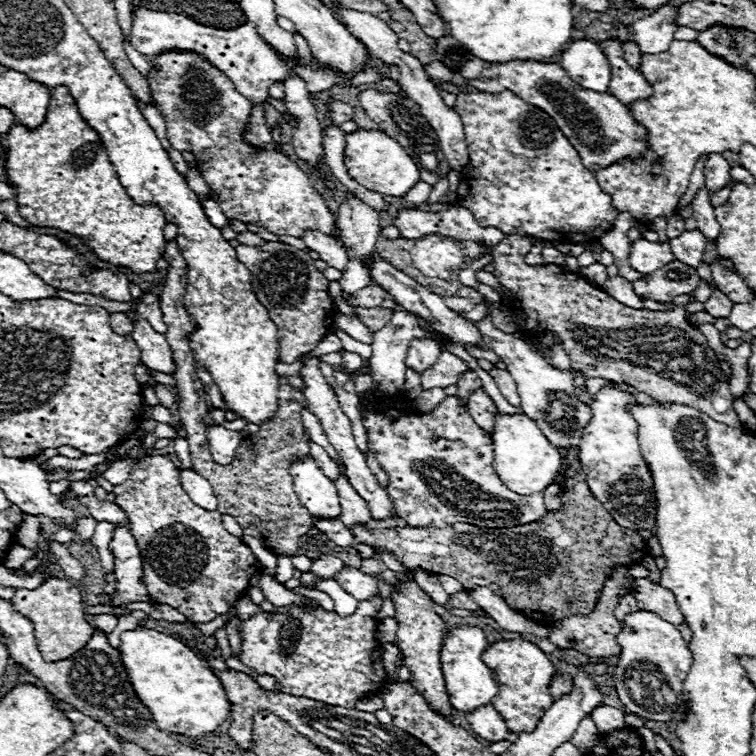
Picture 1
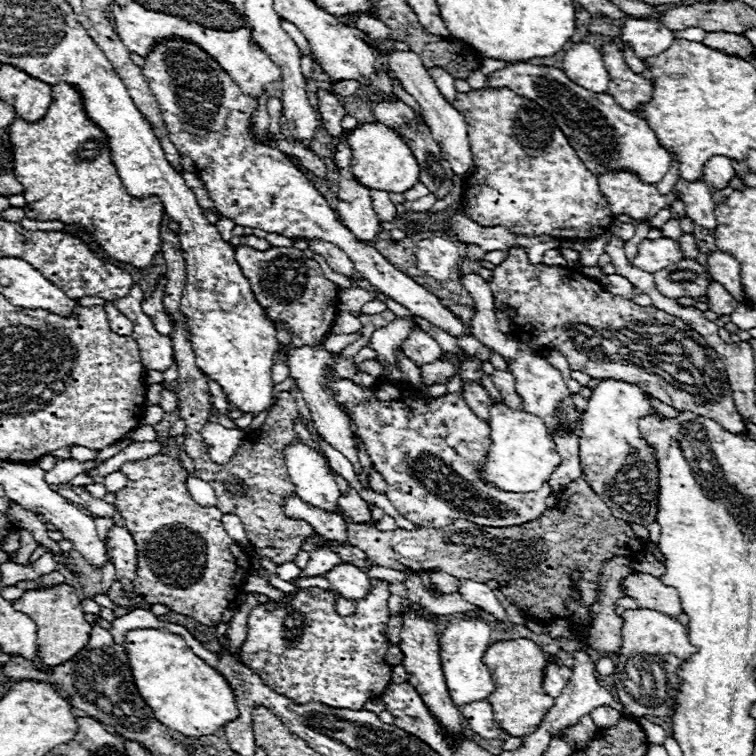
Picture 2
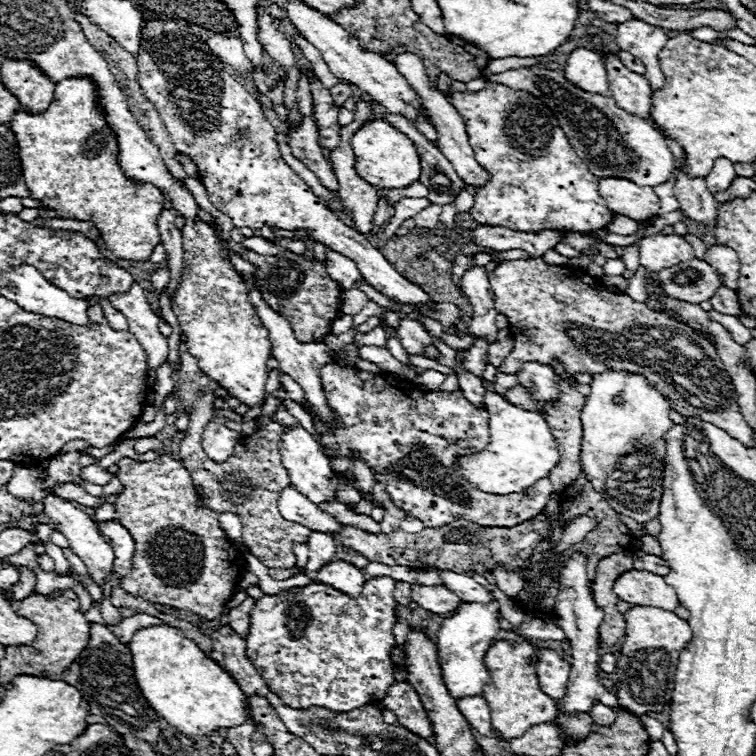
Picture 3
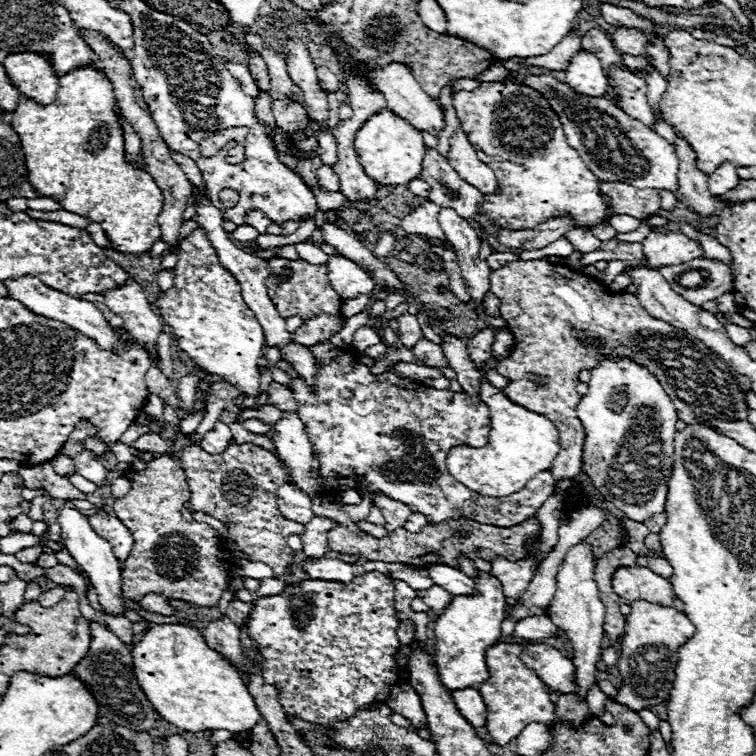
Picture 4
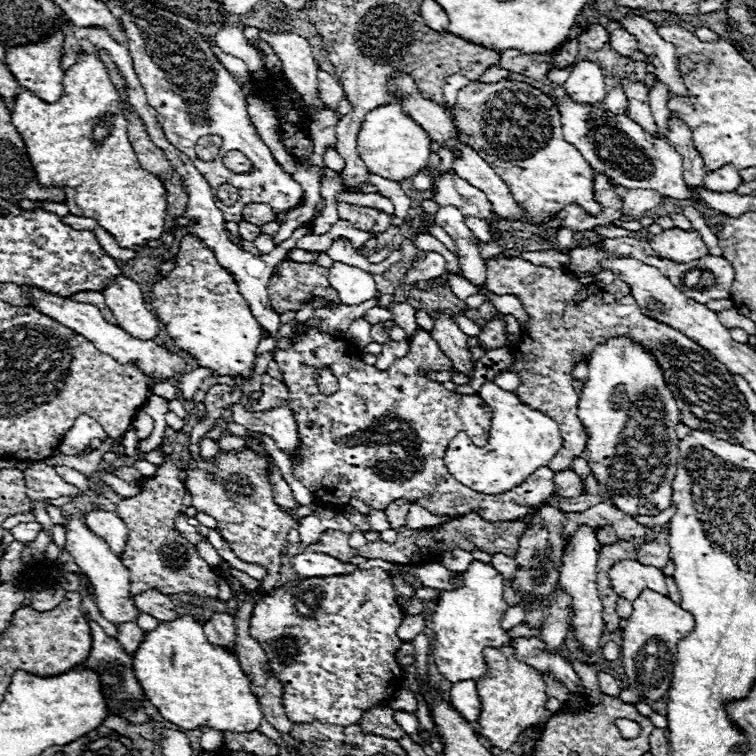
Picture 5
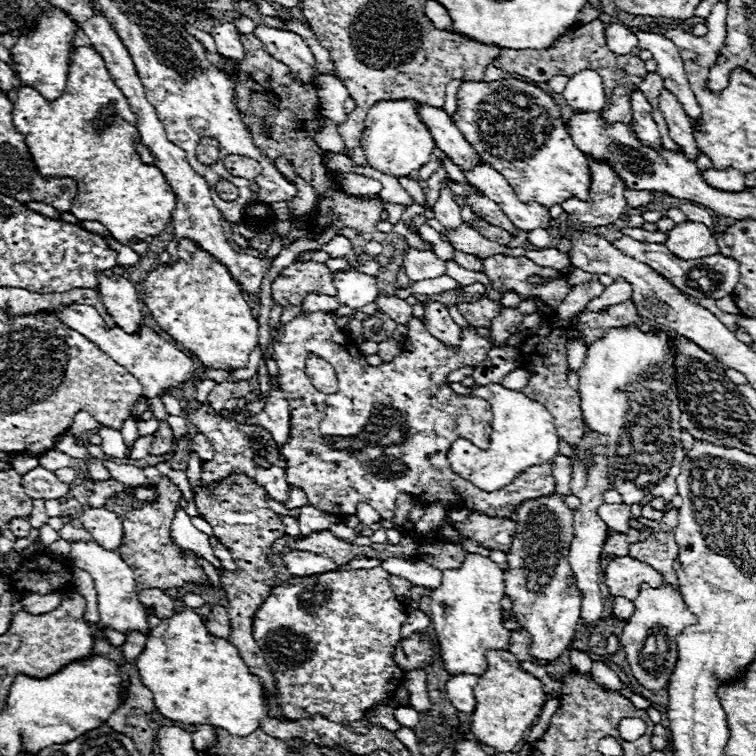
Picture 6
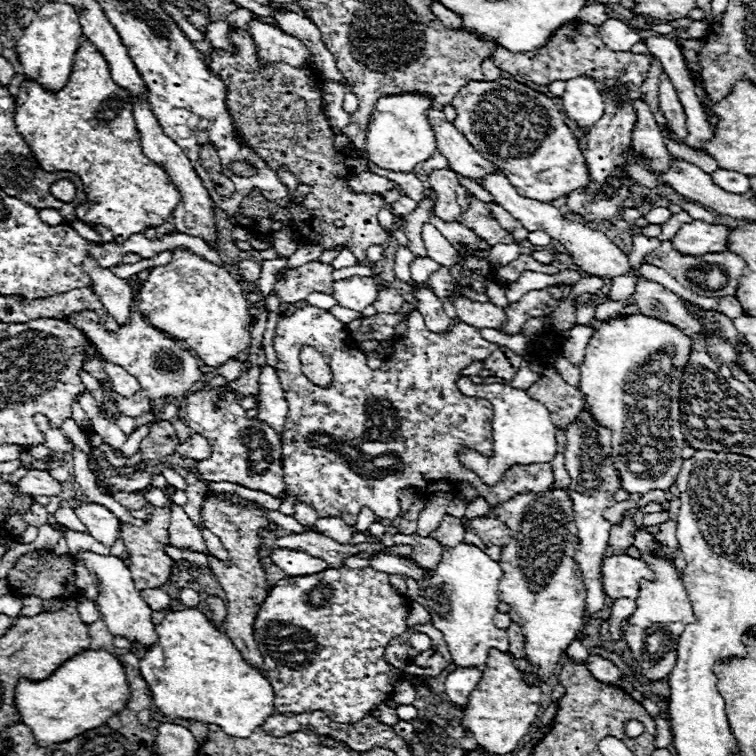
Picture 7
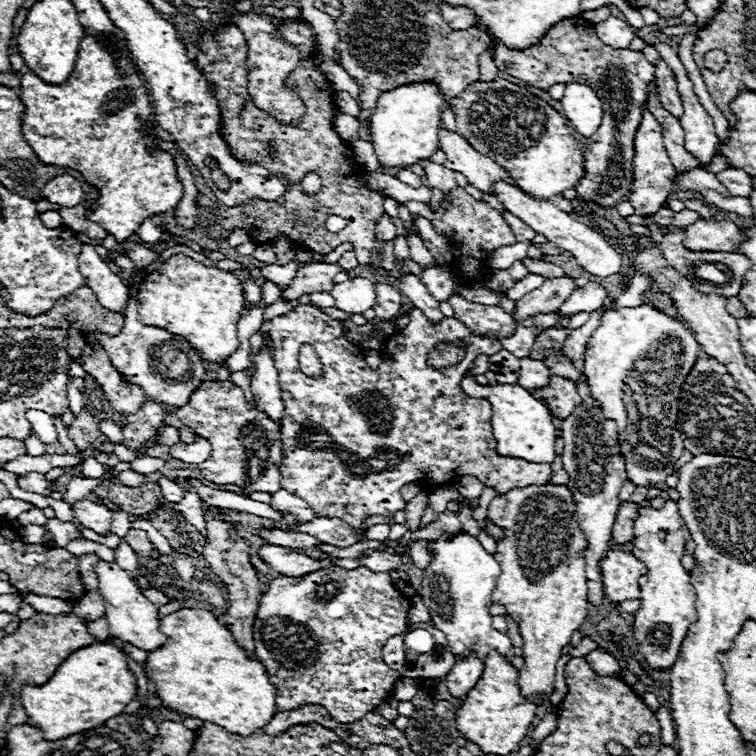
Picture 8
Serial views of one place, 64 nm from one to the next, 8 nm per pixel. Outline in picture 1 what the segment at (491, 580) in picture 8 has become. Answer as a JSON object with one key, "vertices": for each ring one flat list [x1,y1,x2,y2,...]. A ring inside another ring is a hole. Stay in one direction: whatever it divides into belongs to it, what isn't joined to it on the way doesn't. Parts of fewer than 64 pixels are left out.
{"vertices":[[454,626,442,640,442,674,446,680,446,692,450,696,450,704,456,712,472,712,478,706,490,704,492,696,498,692,498,684,492,678,492,670,480,660,482,652,488,648,488,640,484,630,478,626]]}

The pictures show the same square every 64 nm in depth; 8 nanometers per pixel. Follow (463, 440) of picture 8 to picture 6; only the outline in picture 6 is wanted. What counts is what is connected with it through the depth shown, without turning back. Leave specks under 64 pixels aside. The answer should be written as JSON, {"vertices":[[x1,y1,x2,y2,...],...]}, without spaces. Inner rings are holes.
{"vertices":[[300,312,294,320,276,330,272,350,274,360,278,362,278,382,280,388,286,392,286,400,292,408,292,432,288,444,280,448,280,454,286,460,288,484,304,490,310,506,320,508,322,512,328,514,336,514,344,520,356,514,356,506,360,502,370,504,382,518,392,520,396,510,396,498,400,492,416,496,424,506,432,502,442,502,444,506,478,510,492,518,506,518,508,514,514,512,512,508,522,500,552,494,554,478,550,462,540,464,536,468,528,468,528,472,522,472,516,480,512,480,512,484,506,484,496,492,484,492,476,488,472,482,460,478,450,468,448,452,452,442,458,440,460,436,470,440,480,450,486,450,490,446,492,408,482,398,456,394,446,378,452,370,470,364,480,364,486,358,486,354,494,348,494,344,484,340,472,328,462,328,458,348,450,348,444,346,438,338,434,338,426,330,422,320,418,320,416,316,412,316,408,326,410,330,402,342,402,352,392,362,380,366,368,366,366,356,358,352,356,344,348,344,348,340,344,340,342,328,336,326,332,314,328,312,308,312,308,314],[308,352,318,354,320,358,324,358,334,366,338,378,338,392,324,394,312,386,312,382,304,374,304,360]]}

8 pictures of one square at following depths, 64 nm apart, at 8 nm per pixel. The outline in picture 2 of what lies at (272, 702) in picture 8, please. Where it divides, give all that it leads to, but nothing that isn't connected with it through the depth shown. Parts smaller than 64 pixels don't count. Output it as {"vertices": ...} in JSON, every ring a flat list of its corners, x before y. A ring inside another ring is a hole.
{"vertices":[[138,628,126,634,124,648,140,696,144,696,156,718,168,728,186,736,208,736,240,716,228,680,198,658,180,634,162,628]]}

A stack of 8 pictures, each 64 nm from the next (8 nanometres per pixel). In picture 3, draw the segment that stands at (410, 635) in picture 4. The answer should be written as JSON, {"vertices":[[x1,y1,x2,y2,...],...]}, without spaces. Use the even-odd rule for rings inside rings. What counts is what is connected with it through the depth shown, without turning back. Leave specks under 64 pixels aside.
{"vertices":[[398,618,396,626,394,626,394,636,396,636,396,644,398,644,398,646,402,646,402,644,406,642,406,634,408,634,408,632,410,632,410,624,408,624,406,620]]}

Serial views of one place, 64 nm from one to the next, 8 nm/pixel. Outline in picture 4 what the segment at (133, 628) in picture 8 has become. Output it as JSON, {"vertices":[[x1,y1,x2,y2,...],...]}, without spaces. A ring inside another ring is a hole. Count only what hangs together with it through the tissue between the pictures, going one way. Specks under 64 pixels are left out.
{"vertices":[[60,506,58,522,62,528,62,538,66,540,64,546,72,554,72,558,82,566,82,570,88,574,92,586,98,592,98,602,100,602,102,610,110,612,114,616,124,616,124,612,128,608,122,598,122,568,120,568,120,560,116,560,116,556,112,552,112,546,92,530,92,526,88,524,88,518,84,514,80,514,76,508]]}

